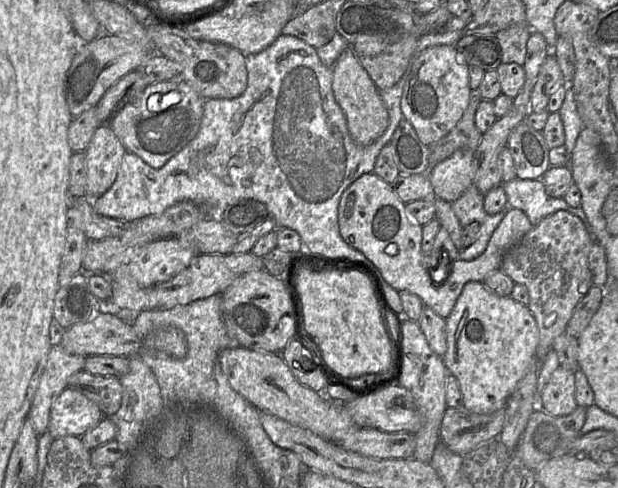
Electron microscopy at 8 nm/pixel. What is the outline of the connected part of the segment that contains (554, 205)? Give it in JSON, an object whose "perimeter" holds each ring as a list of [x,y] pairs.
{"perimeter":[[[516,177],[511,181],[502,182],[502,186],[507,196],[508,206],[524,211],[533,226],[538,225],[549,215],[565,210],[579,217],[592,234],[592,228],[583,209],[580,206],[576,207],[576,210],[569,208],[564,198],[549,196],[541,179],[530,180]]]}

